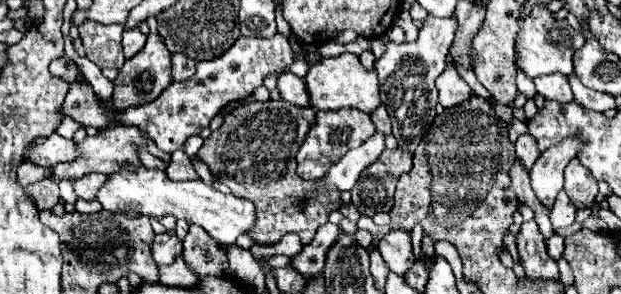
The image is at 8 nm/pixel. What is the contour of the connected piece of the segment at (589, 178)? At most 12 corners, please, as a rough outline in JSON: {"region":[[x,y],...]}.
{"region":[[574,158],[566,166],[564,190],[578,208],[592,206],[596,178]]}

